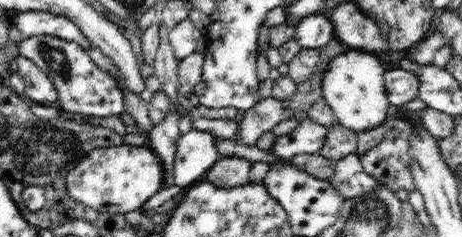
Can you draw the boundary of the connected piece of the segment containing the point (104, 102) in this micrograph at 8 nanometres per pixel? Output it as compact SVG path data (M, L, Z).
M49 35L22 37L18 43L18 53L50 76L59 94L58 107L61 110L92 115L92 117L111 117L111 115L121 115L125 112L123 98L113 78L110 78L107 71L102 70L91 59L87 50L77 42Z

